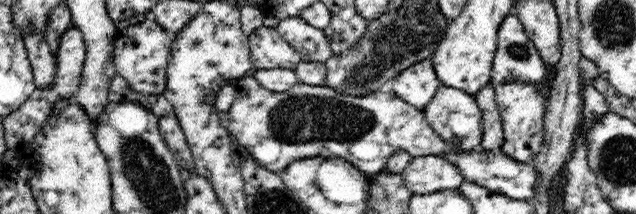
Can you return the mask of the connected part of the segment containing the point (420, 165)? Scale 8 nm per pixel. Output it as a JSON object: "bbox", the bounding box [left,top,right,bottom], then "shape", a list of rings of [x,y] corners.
{"bbox":[400,155,465,195],"shape":[[[441,155],[413,157],[400,175],[412,195],[459,189],[465,181],[460,169]]]}

